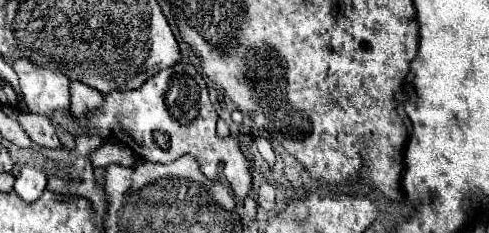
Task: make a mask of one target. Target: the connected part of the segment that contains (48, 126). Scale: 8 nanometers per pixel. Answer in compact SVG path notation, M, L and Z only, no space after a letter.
M25 112L25 114L19 114L17 120L19 120L21 128L27 132L27 136L31 136L31 140L37 146L43 146L43 148L61 148L57 132L55 132L53 124L45 116L37 116L37 114Z

